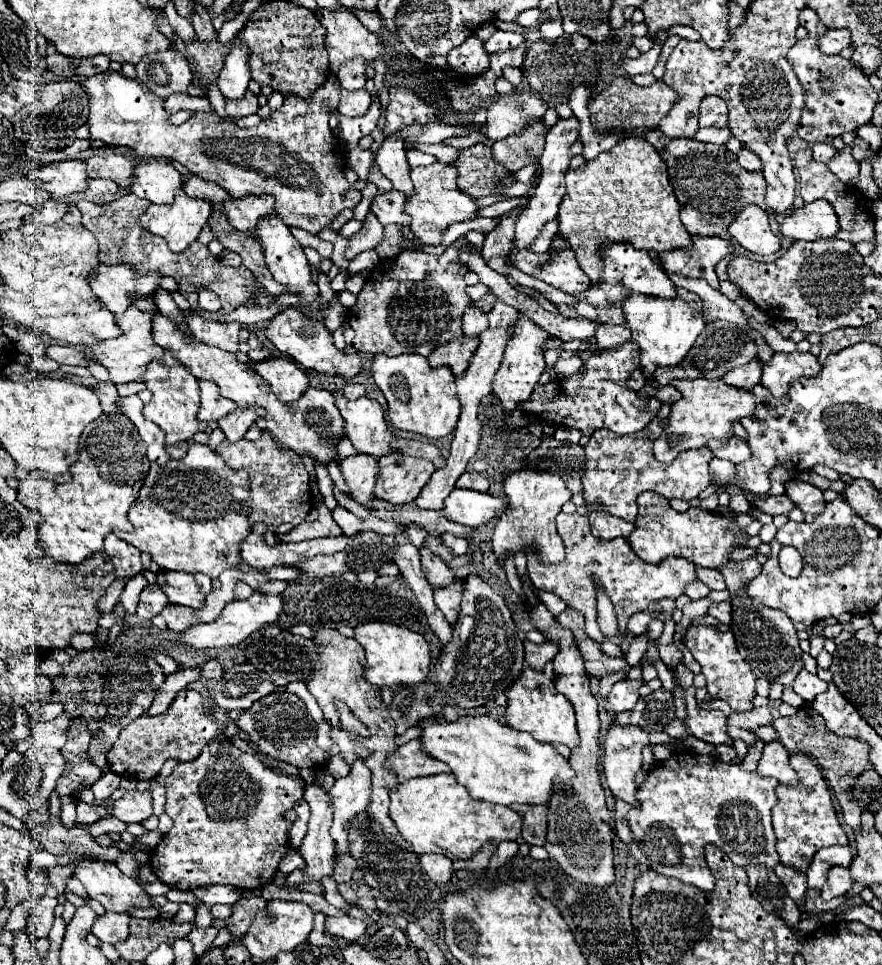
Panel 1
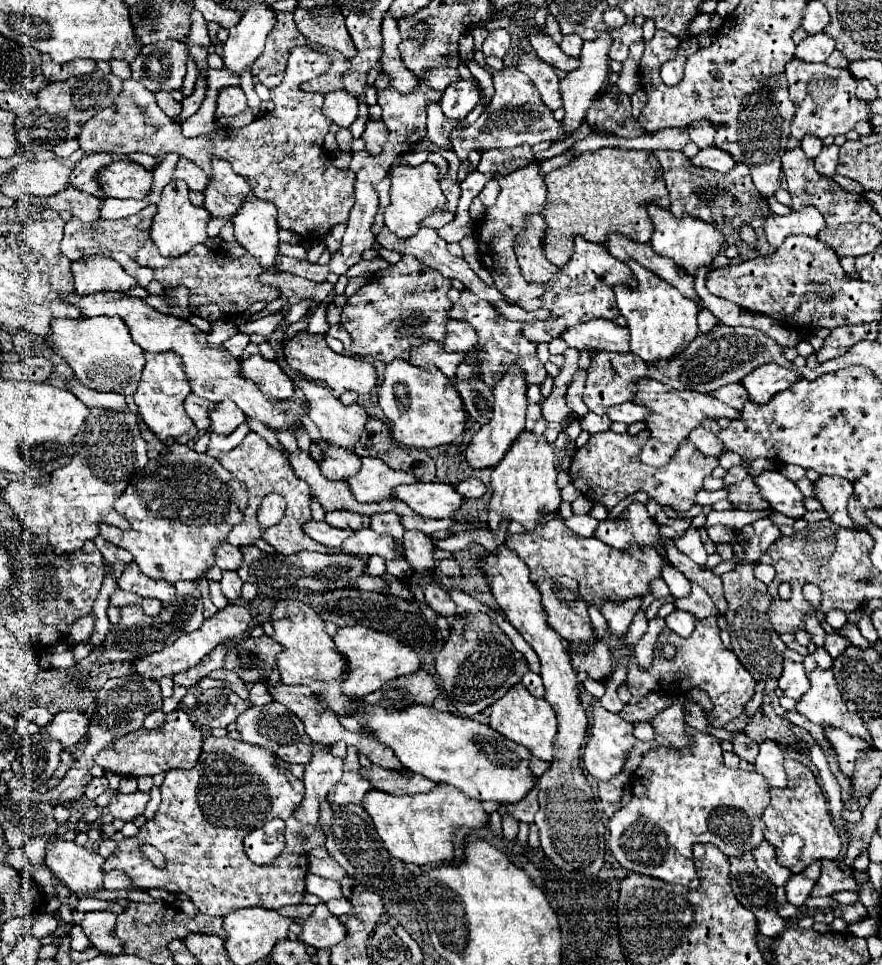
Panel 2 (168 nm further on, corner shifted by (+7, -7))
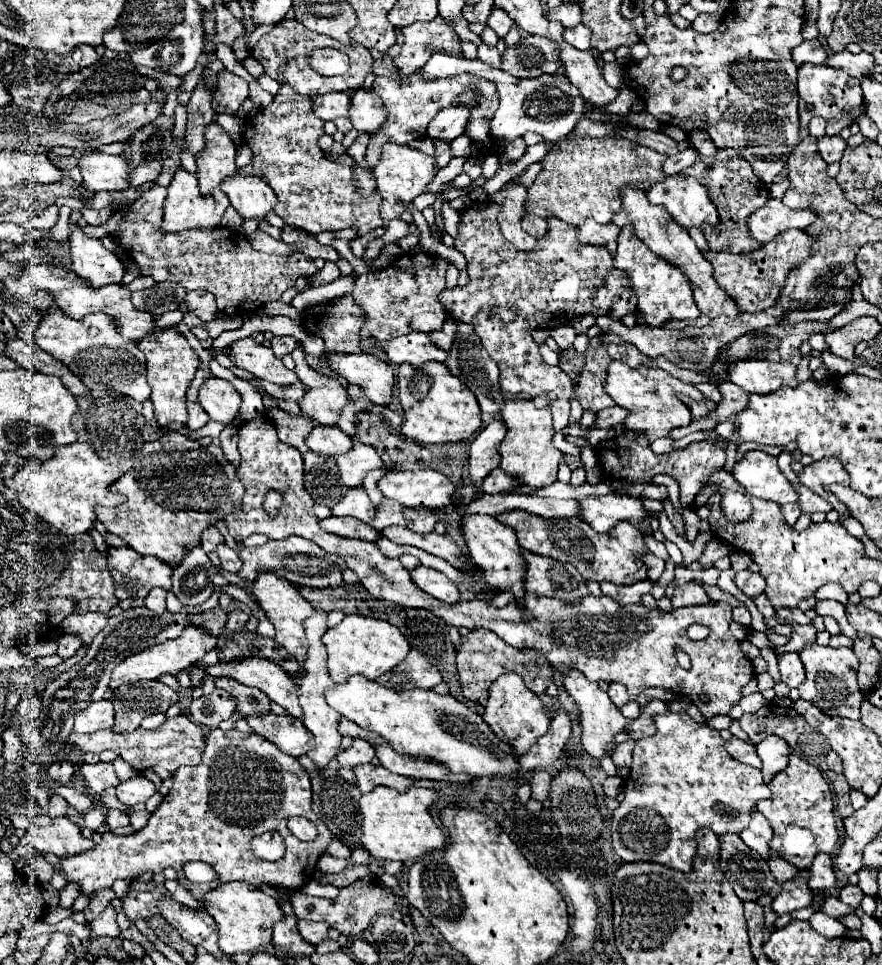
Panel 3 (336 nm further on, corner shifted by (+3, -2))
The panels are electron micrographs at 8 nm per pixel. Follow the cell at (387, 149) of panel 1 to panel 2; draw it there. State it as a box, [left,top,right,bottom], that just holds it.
[362,117,388,155]

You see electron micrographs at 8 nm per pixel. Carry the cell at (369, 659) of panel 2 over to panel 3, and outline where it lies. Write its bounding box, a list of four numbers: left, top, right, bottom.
[322,614,410,682]

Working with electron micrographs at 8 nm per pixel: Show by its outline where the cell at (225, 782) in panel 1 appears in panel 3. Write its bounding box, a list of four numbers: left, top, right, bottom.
[60,728,332,904]

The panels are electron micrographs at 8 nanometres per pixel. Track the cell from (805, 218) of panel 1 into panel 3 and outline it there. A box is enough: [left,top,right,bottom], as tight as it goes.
[748,198,818,242]

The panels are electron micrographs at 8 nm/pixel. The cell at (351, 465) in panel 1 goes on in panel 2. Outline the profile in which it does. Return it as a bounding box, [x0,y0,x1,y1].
[320,445,360,481]

